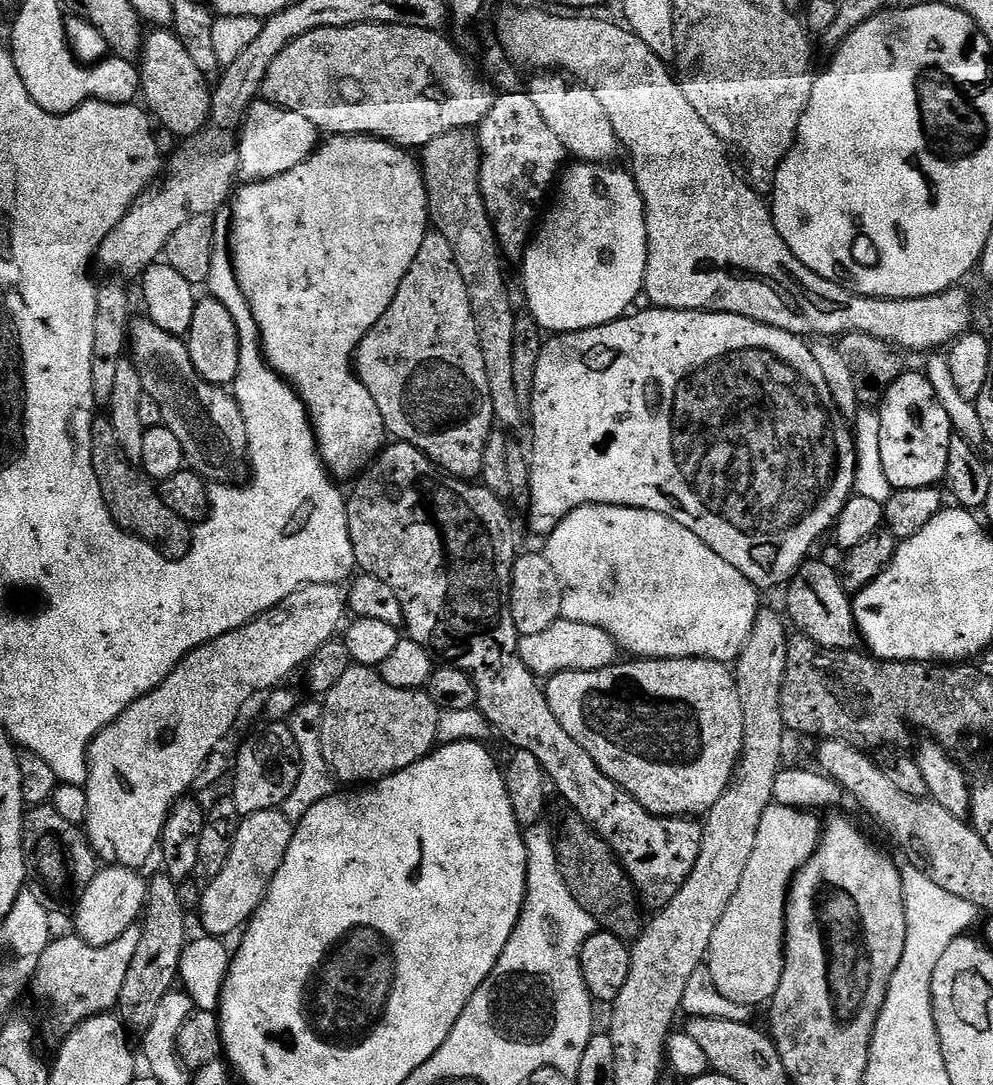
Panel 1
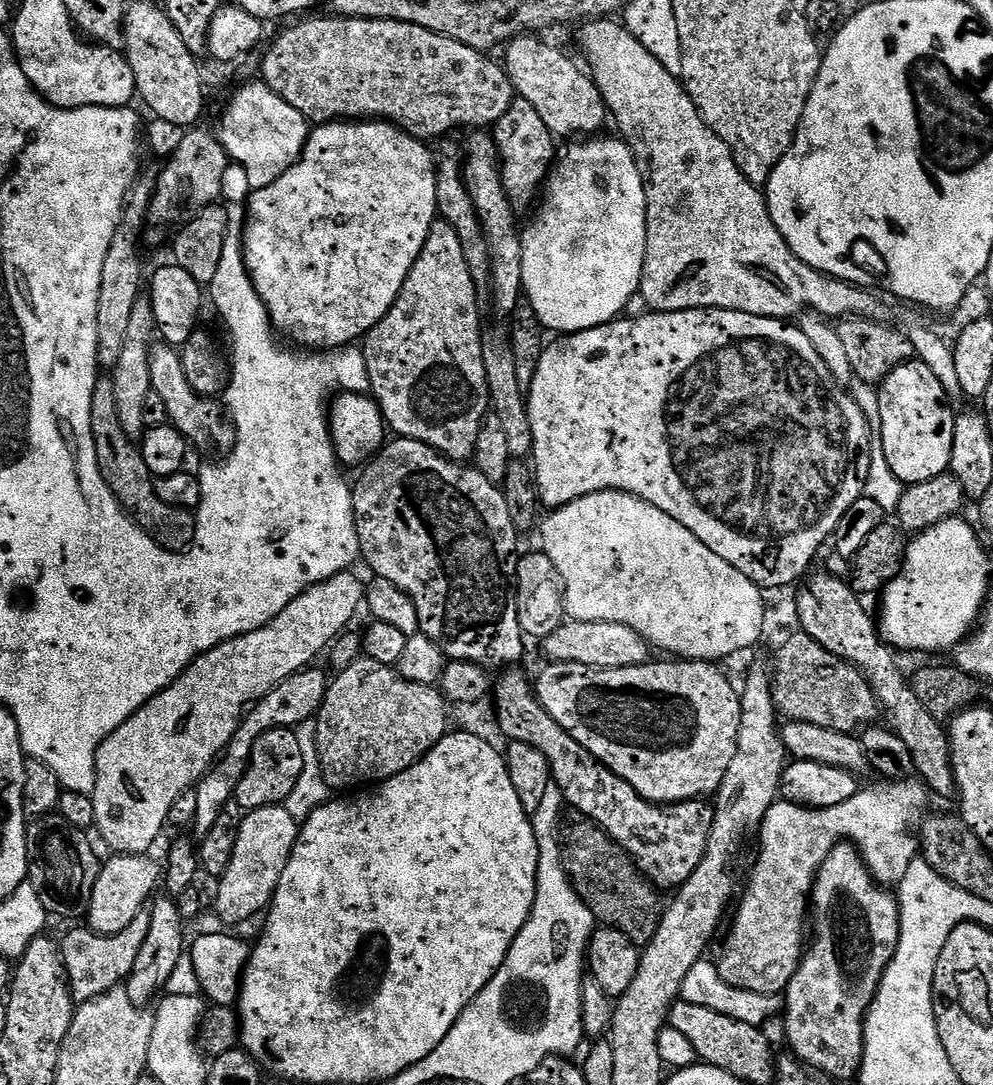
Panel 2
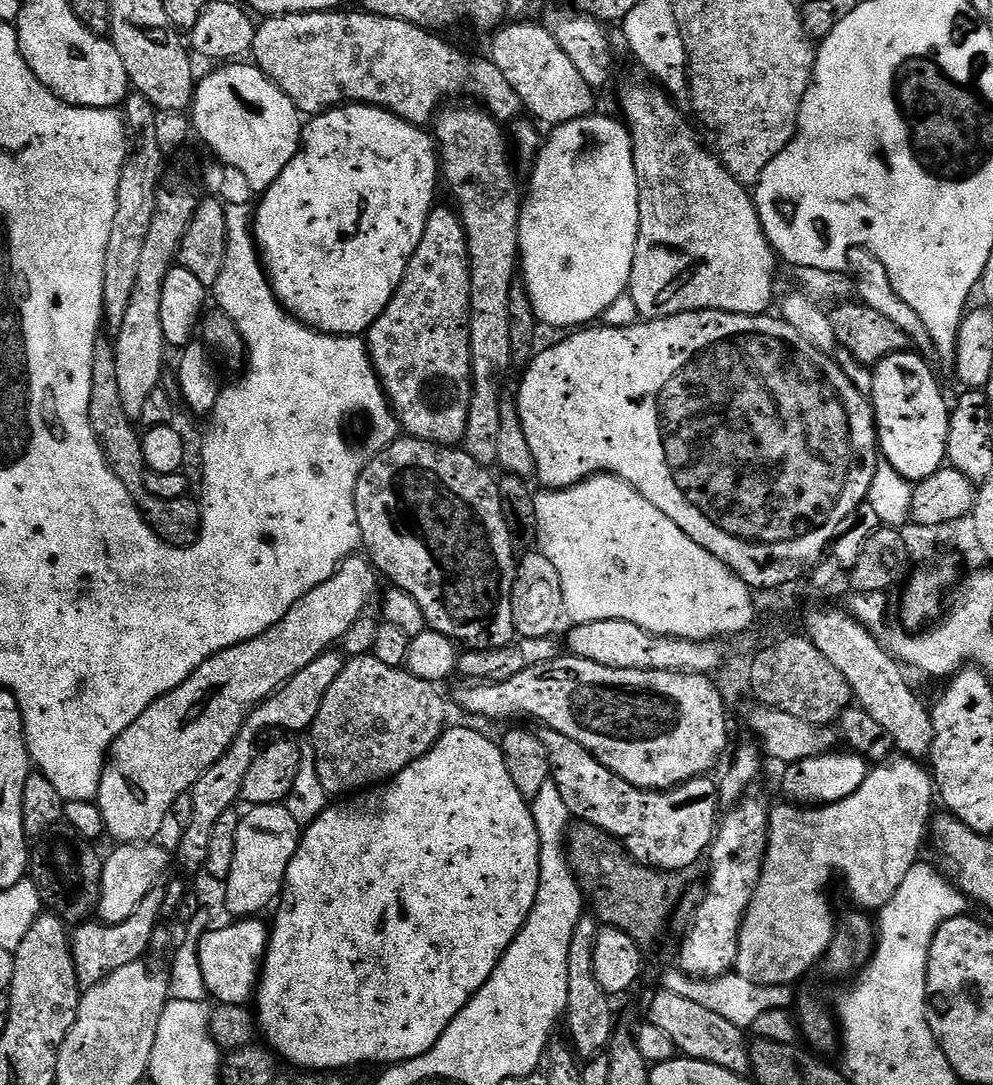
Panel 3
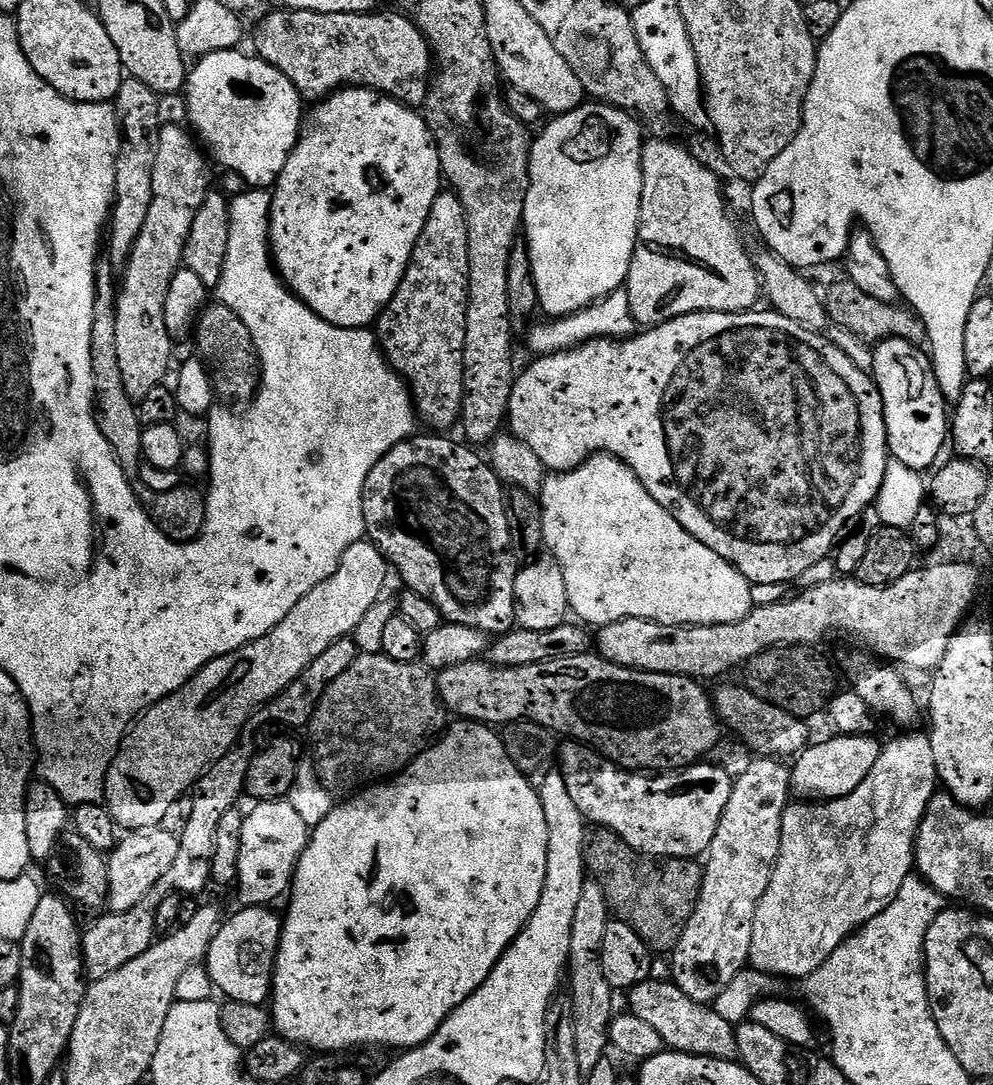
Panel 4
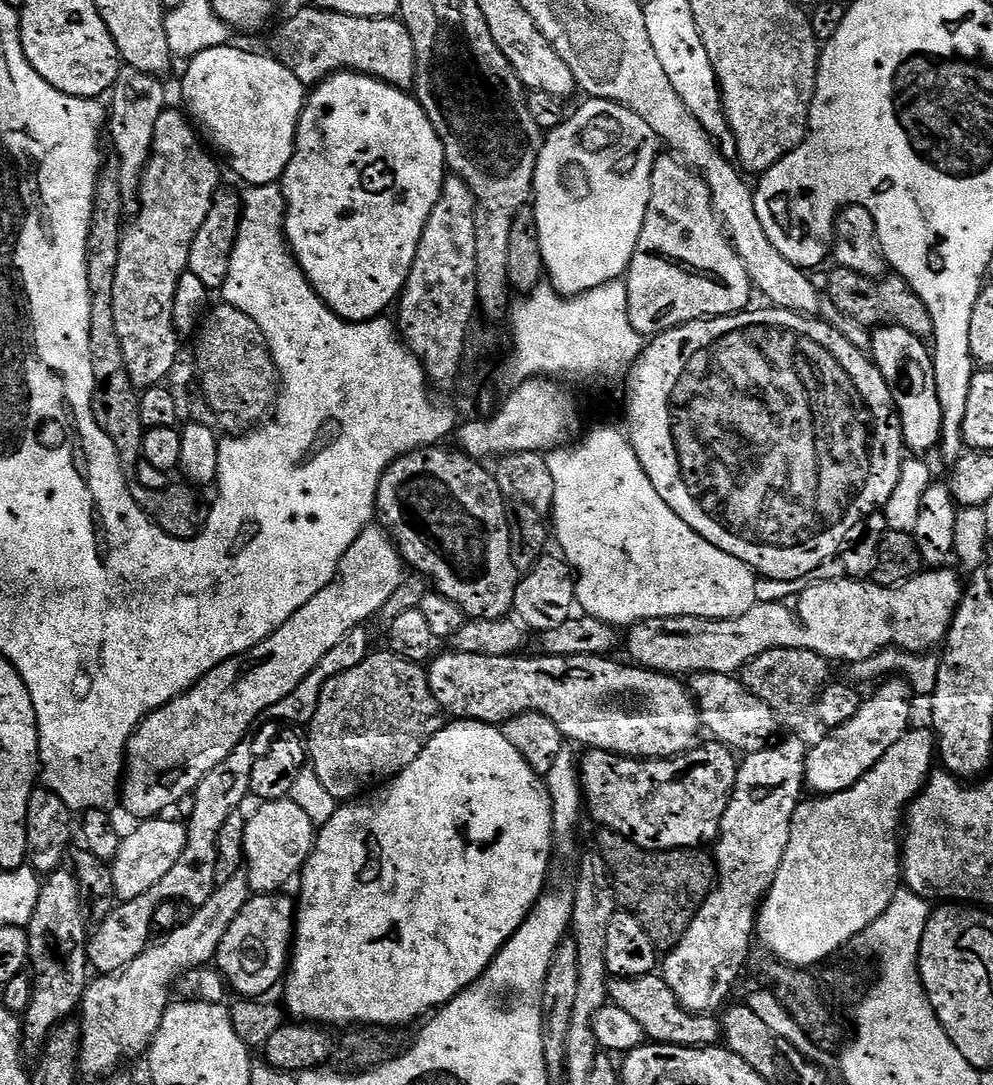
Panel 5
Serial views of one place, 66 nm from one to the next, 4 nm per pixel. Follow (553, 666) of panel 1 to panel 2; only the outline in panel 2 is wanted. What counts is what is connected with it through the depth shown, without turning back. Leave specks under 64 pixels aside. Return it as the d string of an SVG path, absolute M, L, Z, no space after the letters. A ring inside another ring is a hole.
M571 618L554 630L554 634L543 637L544 652L553 664L558 662L578 662L591 668L629 668L649 663L650 645L630 626L616 622L582 622Z

